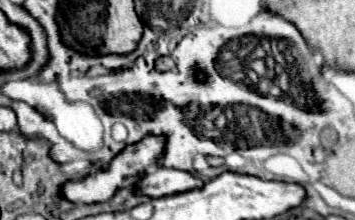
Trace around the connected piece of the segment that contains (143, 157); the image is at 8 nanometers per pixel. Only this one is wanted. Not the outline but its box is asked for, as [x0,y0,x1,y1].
[63,138,163,204]

